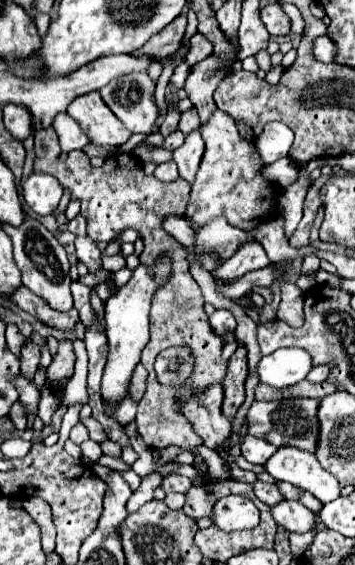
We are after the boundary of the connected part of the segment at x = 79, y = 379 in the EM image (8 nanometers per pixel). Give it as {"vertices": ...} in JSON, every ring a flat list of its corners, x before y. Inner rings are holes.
{"vertices":[[80,337,74,339,74,351,76,351,76,367,74,367,74,375,72,375,68,391,64,391,62,405,70,407,70,405,78,403,84,407,88,403,88,391,86,391,88,355,86,355,86,347,84,347,84,339,80,339]]}

